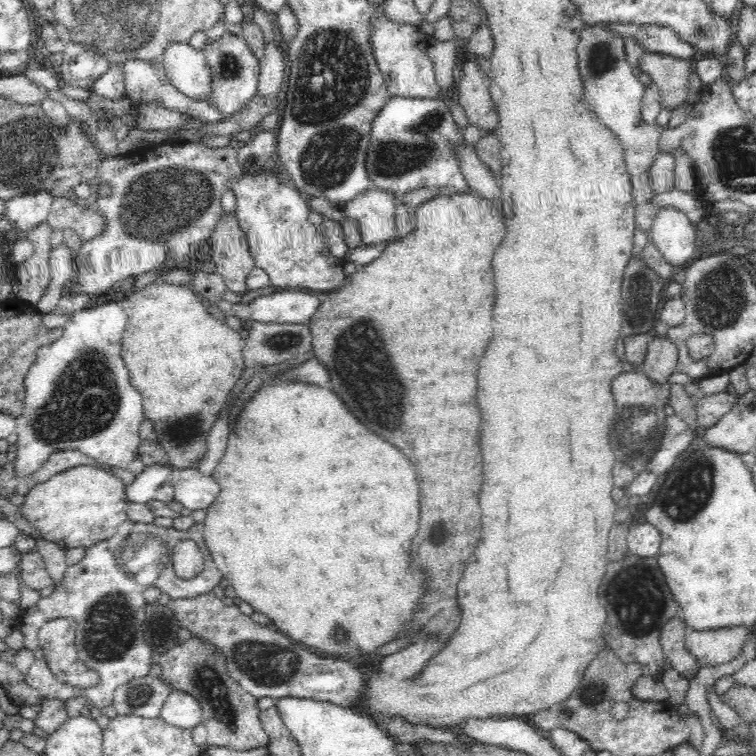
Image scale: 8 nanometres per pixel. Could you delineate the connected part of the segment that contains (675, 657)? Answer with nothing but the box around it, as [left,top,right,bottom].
[659,616,700,681]

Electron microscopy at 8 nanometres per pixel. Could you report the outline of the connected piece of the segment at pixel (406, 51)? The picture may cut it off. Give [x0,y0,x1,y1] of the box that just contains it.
[369,4,445,99]

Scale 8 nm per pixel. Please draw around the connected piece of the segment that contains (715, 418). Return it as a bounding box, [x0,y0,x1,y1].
[697,391,737,431]

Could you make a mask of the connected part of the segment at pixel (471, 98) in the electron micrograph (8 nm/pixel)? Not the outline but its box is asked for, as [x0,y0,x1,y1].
[458,60,499,130]

